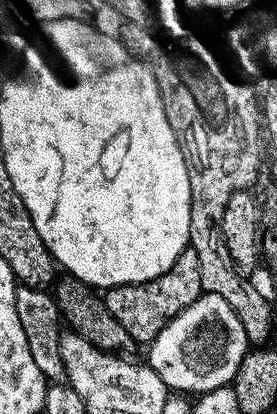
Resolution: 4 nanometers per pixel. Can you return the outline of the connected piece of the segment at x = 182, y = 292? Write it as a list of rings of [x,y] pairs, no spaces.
[[[188,245],[181,257],[173,261],[171,268],[161,273],[161,277],[106,288],[103,300],[111,316],[124,327],[125,333],[129,333],[129,337],[135,340],[136,344],[150,345],[157,333],[161,333],[161,329],[165,329],[165,325],[169,325],[169,321],[177,317],[177,313],[187,311],[189,305],[193,305],[193,301],[197,301],[197,297],[202,294],[204,290],[201,285],[201,269],[197,266],[197,253],[193,253],[193,249]]]

